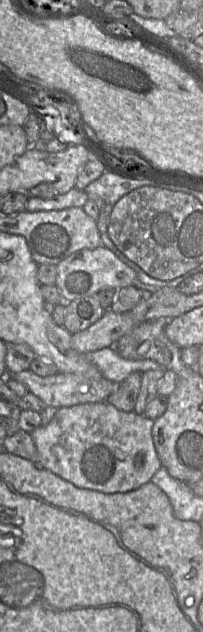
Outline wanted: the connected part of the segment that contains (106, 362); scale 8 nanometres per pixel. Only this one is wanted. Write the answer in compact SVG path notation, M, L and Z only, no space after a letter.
M108 347L85 354L89 361L94 364L104 378L122 383L131 373L144 373L149 370L163 369L161 365L151 360L126 360L119 356L115 348Z

